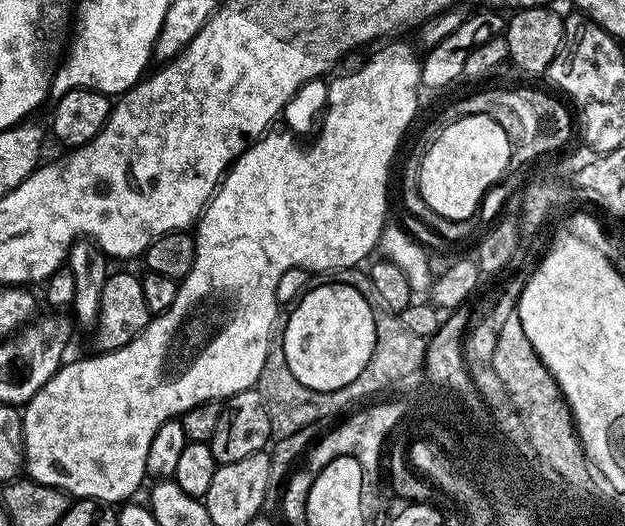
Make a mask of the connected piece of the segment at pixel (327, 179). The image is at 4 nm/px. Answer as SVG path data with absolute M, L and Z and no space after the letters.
M403 40L397 41L396 44L386 44L387 43L384 43L382 46L379 46L384 46L384 48L377 49L376 52L356 70L356 72L351 72L348 76L339 76L335 81L332 82L331 80L330 83L327 84L325 115L322 117L322 120L324 119L323 129L320 130L319 137L317 137L308 148L302 148L301 145L295 144L295 141L297 141L296 137L292 135L290 131L282 130L283 132L275 132L276 130L271 130L260 136L251 147L246 148L244 152L236 158L235 163L231 165L229 171L224 175L219 187L215 189L215 195L211 197L211 201L207 203L206 208L203 209L202 216L200 216L197 221L197 227L193 232L195 238L193 270L189 270L189 274L184 280L178 281L179 289L177 290L177 298L173 298L173 306L169 306L164 310L164 312L152 315L151 319L148 320L147 325L145 326L145 330L141 334L134 336L134 338L132 338L125 346L121 346L112 352L99 352L98 354L94 354L95 356L89 357L88 360L77 361L76 364L70 364L70 362L64 363L53 374L53 378L49 378L49 382L45 382L45 386L41 390L37 390L37 394L33 394L33 398L21 412L23 417L23 463L25 465L26 475L30 477L30 479L35 480L38 484L48 484L54 488L60 488L62 492L66 492L68 497L71 498L97 500L108 506L115 506L120 502L130 501L132 497L134 497L131 495L142 486L143 480L146 481L148 479L147 455L149 454L149 442L153 442L153 434L157 434L157 430L162 426L162 424L182 417L184 412L189 411L193 406L197 406L201 402L205 402L206 400L222 401L226 397L237 394L238 392L244 392L247 388L255 388L256 385L258 385L259 375L265 366L265 358L267 357L267 351L269 350L269 337L271 337L271 333L274 331L277 322L277 319L275 320L275 311L277 311L275 295L277 294L277 282L281 282L281 274L285 274L285 270L312 266L311 264L315 264L315 268L319 272L331 272L334 268L351 268L354 264L361 263L370 252L374 253L376 249L378 249L379 239L381 238L383 229L389 220L389 217L387 217L387 179L391 176L391 159L394 158L395 151L398 150L399 143L402 142L403 135L406 134L407 127L410 126L411 119L414 118L415 111L419 108L419 92L421 93L421 81L419 78L421 56L420 53L415 53L416 45L414 43L412 43L413 45L406 44Z

